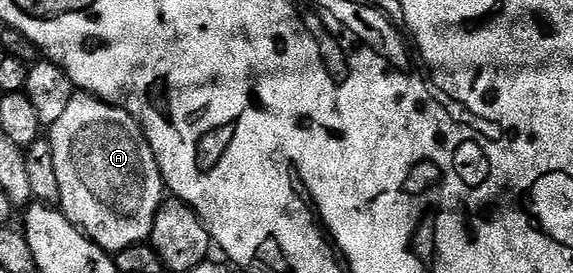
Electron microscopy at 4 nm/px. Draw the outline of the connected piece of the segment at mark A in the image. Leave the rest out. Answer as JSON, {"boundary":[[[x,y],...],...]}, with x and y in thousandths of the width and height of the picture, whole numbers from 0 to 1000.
{"boundary":[[[133,348],[126,363],[126,377],[119,377],[119,407],[112,407],[112,425],[106,436],[98,436],[98,451],[86,462],[84,509],[91,524],[91,582],[98,582],[98,656],[105,670],[105,766],[106,777],[115,784],[115,799],[134,839],[141,839],[150,864],[159,868],[176,912],[183,912],[194,934],[209,923],[209,916],[225,897],[250,894],[262,864],[269,791],[276,755],[286,733],[286,667],[283,659],[283,630],[276,623],[272,568],[255,505],[255,484],[241,462],[241,447],[236,443],[234,429],[223,421],[223,407],[206,399],[201,385],[190,385],[185,370],[173,370],[168,355]]]}

